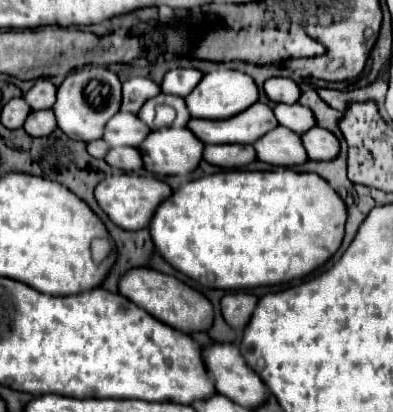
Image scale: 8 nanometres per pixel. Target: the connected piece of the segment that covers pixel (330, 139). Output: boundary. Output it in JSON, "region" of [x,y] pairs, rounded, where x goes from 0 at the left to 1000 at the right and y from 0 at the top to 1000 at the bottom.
{"region":[[[796,306],[776,325],[766,325],[766,345],[786,388],[847,388],[863,369],[858,335],[837,316],[812,306]]]}

